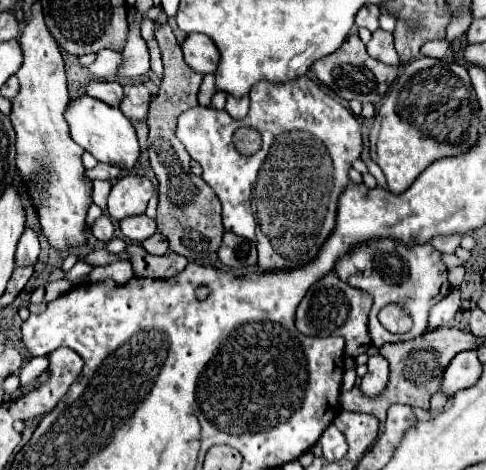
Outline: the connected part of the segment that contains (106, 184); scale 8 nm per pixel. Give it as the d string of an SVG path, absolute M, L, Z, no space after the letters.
M94 181L94 191L92 191L92 199L94 203L106 211L106 197L108 197L108 191L110 191L112 183L110 181Z

